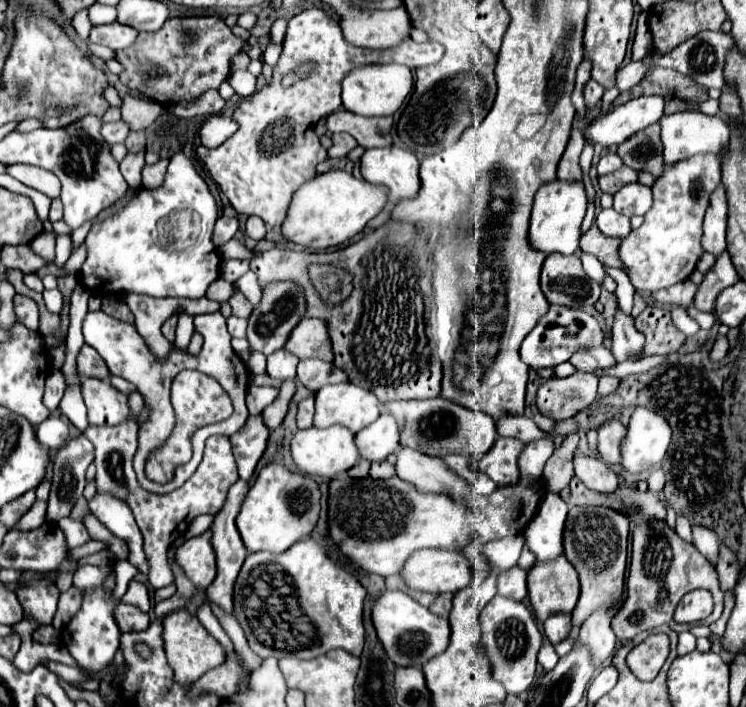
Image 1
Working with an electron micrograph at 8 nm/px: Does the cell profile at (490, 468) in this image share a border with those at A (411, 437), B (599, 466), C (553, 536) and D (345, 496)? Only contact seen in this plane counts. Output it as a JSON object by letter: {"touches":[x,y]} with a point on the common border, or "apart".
{"A":{"touches":[488,449]},"B":"apart","C":"apart","D":{"touches":[518,470]}}

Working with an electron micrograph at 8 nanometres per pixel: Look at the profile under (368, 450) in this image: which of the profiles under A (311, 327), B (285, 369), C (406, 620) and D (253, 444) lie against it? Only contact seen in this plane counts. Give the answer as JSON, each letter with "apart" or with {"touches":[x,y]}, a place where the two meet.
{"A":"apart","B":"apart","C":"apart","D":"apart"}

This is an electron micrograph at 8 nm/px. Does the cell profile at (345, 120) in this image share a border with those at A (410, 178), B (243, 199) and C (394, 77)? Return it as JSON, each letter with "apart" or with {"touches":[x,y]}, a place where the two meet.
{"A":{"touches":[379,146]},"B":{"touches":[332,112]},"C":{"touches":[365,116]}}

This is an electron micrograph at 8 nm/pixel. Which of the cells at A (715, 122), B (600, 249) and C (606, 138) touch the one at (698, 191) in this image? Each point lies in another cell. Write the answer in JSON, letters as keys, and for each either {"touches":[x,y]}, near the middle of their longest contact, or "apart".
{"A":{"touches":[693,156]},"B":{"touches":[618,255]},"C":"apart"}

